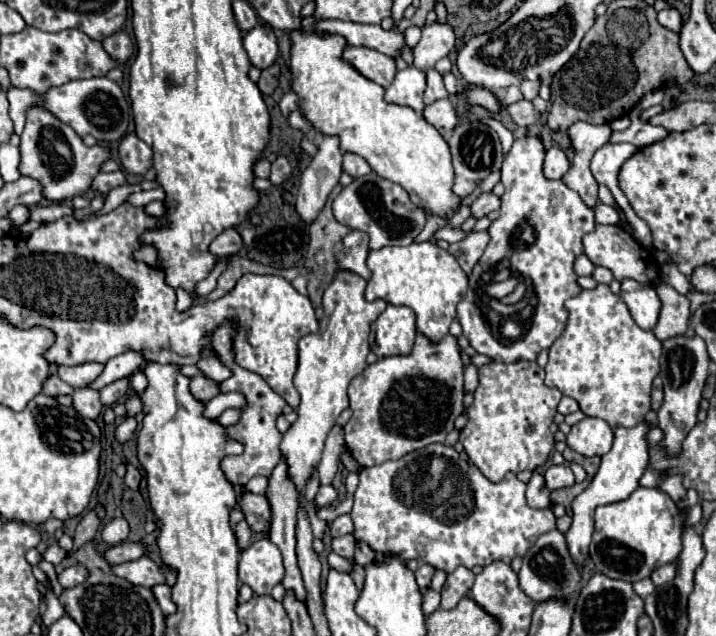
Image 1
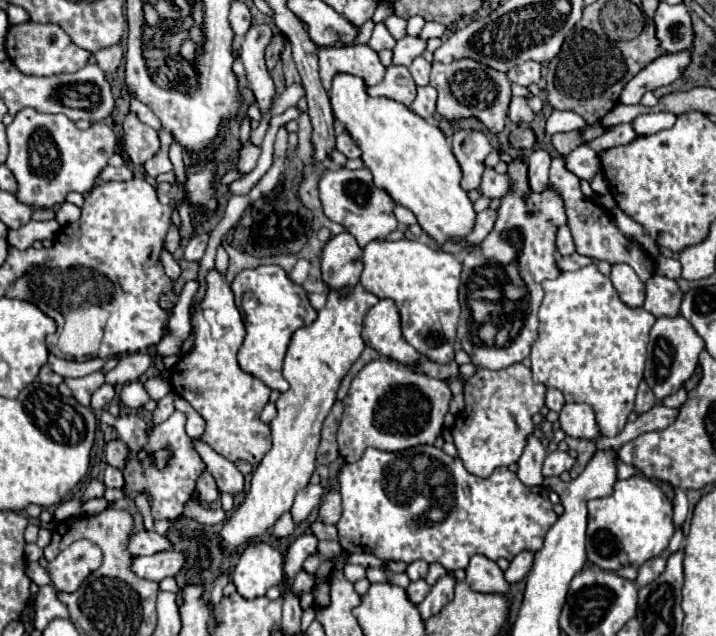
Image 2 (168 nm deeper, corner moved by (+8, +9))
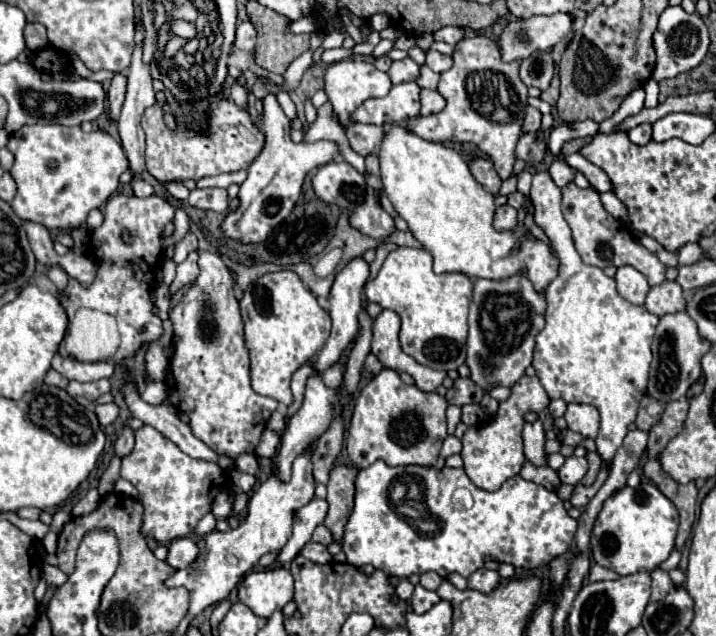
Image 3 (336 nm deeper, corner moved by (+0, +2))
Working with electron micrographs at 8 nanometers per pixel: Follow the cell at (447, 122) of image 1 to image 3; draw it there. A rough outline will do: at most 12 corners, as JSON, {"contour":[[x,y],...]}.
{"contour":[[432,89],[420,91],[420,115],[438,113],[444,97]]}

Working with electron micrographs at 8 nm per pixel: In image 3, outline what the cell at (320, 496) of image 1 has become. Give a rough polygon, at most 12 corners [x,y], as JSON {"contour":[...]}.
{"contour":[[312,499],[296,513],[294,533],[276,557],[286,565],[324,521],[328,503]]}

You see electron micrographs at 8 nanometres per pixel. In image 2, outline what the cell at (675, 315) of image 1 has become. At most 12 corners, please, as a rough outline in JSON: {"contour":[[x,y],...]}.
{"contour":[[654,274],[646,282],[644,310],[678,316],[676,280]]}

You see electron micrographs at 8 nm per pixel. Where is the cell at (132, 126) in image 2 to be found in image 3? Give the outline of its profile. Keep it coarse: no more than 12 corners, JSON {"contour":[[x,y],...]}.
{"contour":[[228,99],[208,131],[156,101],[142,117],[146,169],[158,181],[198,181],[248,169],[264,133]]}

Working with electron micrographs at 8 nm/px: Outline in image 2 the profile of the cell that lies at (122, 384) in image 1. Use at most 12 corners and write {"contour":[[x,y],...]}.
{"contour":[[102,384],[92,394],[92,408],[102,410],[114,398],[114,386]]}

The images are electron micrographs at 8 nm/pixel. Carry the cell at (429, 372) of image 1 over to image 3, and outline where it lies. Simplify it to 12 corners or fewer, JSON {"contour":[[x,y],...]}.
{"contour":[[382,369],[356,399],[352,465],[434,467],[448,401]]}

